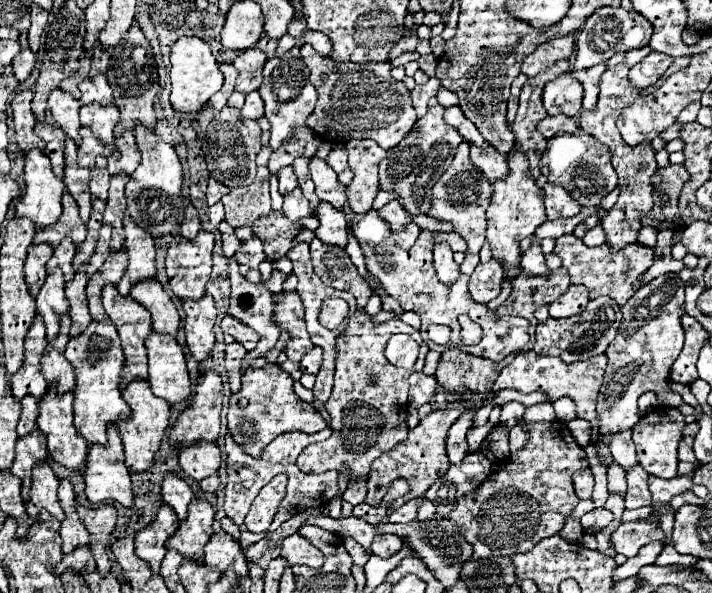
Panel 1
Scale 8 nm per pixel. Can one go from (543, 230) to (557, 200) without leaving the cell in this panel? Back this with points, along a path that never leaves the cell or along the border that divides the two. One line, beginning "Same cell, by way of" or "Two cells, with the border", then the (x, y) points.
Two cells, with the border (547, 220), (553, 221), (557, 219), (573, 218), (581, 212), (581, 207)

